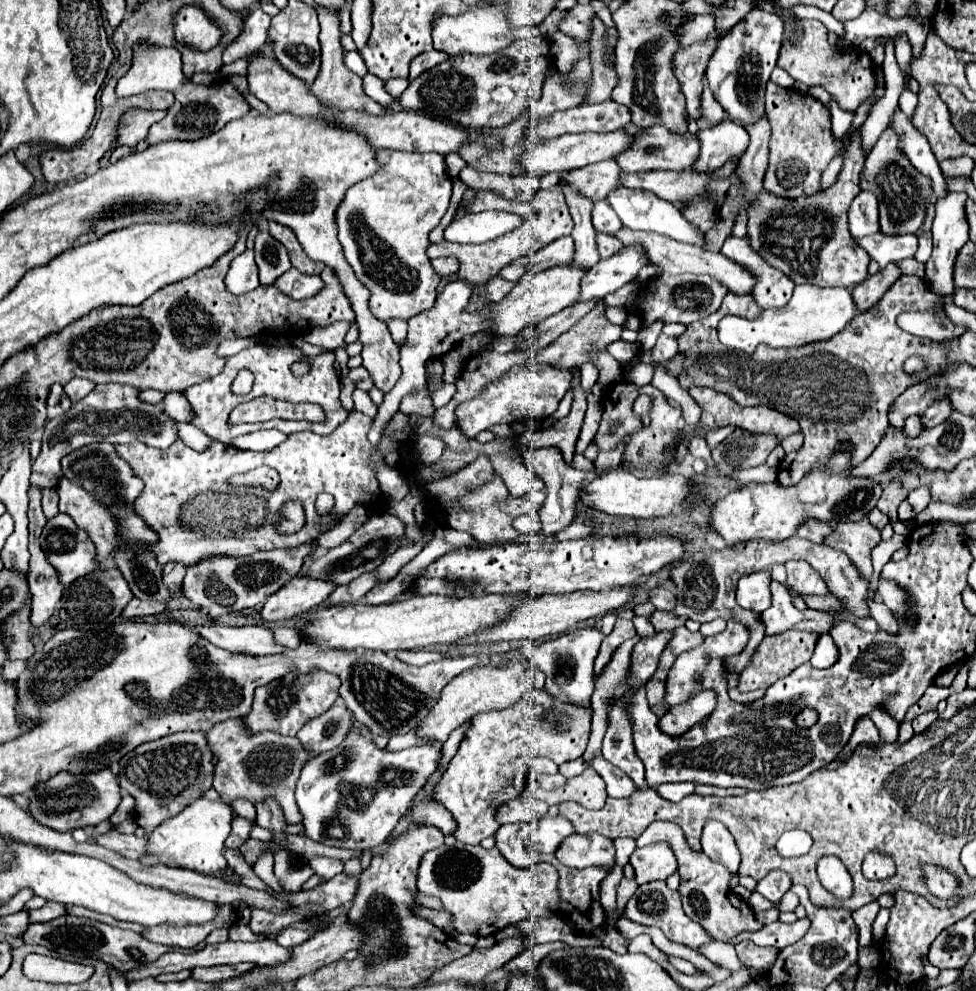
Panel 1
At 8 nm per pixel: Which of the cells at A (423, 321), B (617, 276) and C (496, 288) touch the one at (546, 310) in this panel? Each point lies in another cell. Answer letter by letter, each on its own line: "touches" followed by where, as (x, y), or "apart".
A: touches (492, 322)
B: touches (580, 284)
C: touches (504, 296)

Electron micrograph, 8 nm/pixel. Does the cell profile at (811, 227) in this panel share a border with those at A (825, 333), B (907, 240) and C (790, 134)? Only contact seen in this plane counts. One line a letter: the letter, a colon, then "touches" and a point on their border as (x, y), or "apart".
A: touches (823, 286)
B: touches (862, 247)
C: touches (789, 197)

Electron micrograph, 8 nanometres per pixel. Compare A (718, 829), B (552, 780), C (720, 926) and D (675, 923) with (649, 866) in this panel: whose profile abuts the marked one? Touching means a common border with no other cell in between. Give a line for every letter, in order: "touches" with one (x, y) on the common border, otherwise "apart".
A: apart
B: apart
C: touches (671, 848)
D: touches (653, 881)

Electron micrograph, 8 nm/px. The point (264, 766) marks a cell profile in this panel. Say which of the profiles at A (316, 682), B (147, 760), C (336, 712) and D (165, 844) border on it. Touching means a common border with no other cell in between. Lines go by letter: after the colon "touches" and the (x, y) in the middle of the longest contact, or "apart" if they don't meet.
A: touches (263, 731)
B: touches (208, 744)
C: touches (301, 746)
D: touches (225, 802)

